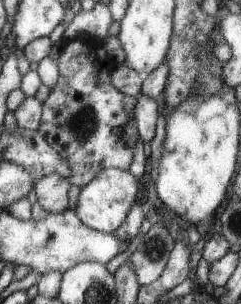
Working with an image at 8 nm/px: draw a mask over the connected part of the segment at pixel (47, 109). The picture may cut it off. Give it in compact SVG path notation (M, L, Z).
M68 39L58 59L58 81L42 103L38 132L67 161L71 167L68 179L81 189L103 169L129 170L140 138L135 127L135 113L128 114L124 108L126 95L111 81L112 70L118 64L101 41Z

